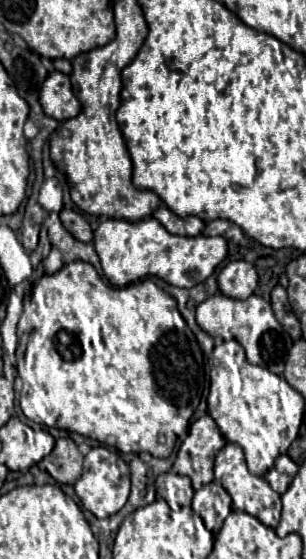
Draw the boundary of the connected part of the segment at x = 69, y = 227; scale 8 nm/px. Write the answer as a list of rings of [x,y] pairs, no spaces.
[[[62,209],[62,211],[60,211],[60,217],[62,217],[64,229],[66,229],[72,237],[76,237],[76,239],[82,241],[82,243],[90,243],[90,241],[92,241],[92,229],[90,229],[88,221],[86,221],[80,213],[76,213],[76,211],[72,211],[72,209]]]

